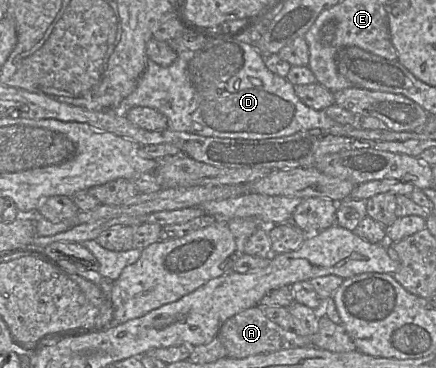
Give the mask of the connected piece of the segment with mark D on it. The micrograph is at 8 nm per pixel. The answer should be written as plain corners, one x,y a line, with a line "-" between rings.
235,39
209,40
195,51
178,55
169,66
150,61
135,90
121,101
116,112
126,114
133,107
150,107
164,114
172,131
184,131
204,137
259,140
293,135
312,129
329,129
341,125
323,110
305,105
296,95
294,86
283,77
272,73
263,62
259,50

